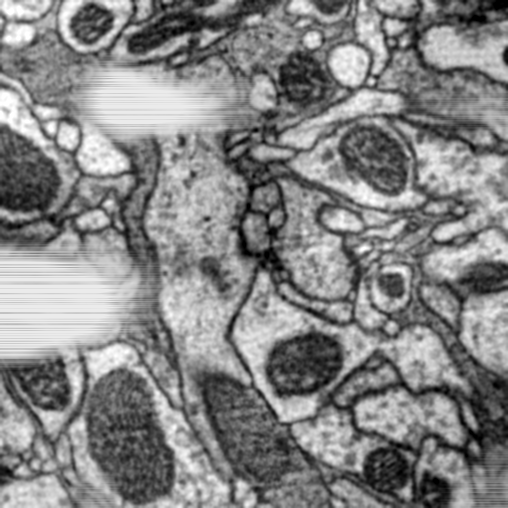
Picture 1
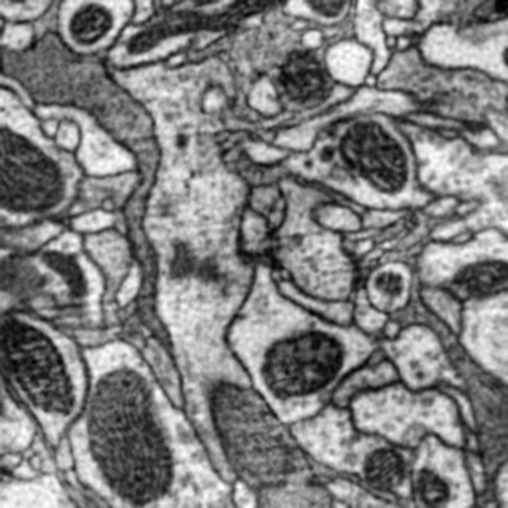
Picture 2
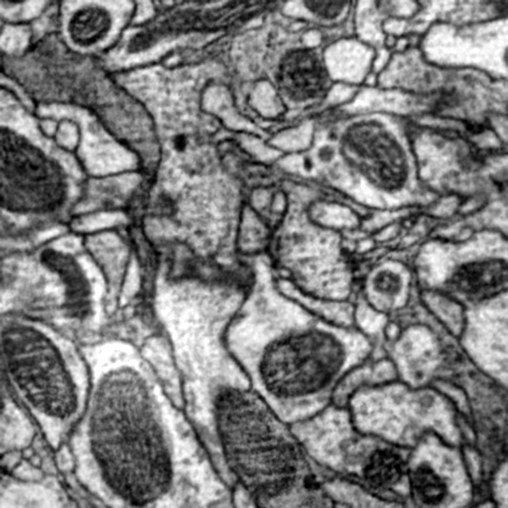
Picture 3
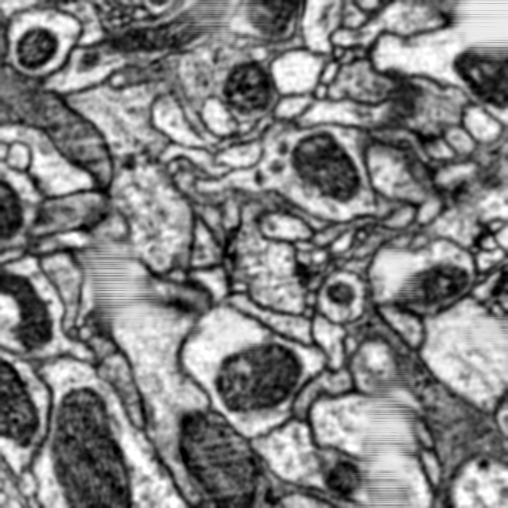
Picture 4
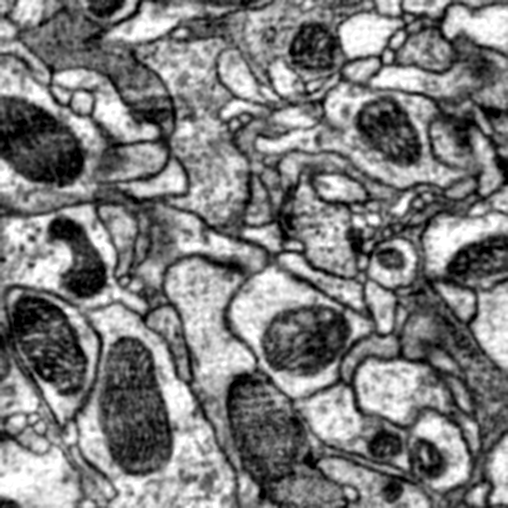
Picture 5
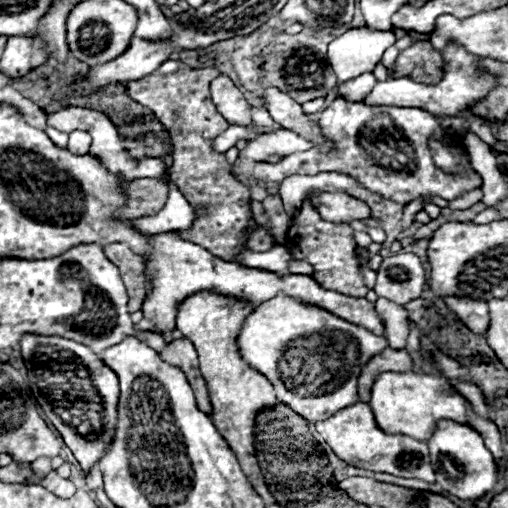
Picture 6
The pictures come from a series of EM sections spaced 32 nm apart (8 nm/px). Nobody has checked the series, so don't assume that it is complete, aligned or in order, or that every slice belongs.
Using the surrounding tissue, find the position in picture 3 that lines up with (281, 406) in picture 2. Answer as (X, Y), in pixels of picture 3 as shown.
(281, 406)

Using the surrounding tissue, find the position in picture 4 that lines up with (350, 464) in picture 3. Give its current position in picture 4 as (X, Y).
(311, 477)

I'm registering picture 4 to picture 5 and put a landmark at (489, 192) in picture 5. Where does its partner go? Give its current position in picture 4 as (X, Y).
(430, 219)

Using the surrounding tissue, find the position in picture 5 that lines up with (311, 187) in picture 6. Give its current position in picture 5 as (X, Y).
(309, 164)

